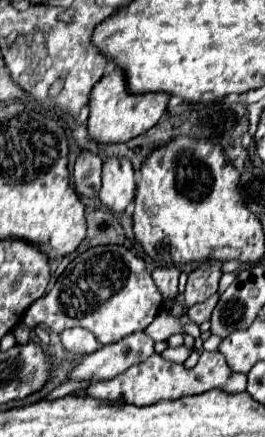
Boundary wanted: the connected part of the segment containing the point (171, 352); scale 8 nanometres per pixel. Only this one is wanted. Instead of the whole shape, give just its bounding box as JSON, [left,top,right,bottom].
[162,345,192,363]

